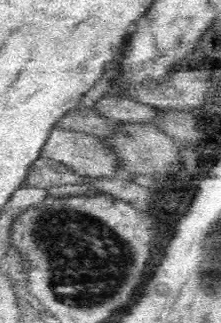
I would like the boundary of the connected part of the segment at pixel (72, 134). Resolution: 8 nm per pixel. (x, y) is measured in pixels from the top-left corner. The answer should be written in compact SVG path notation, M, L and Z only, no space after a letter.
M55 126L40 149L40 157L64 163L78 175L117 175L118 160L93 135Z

